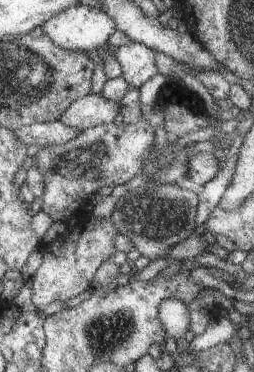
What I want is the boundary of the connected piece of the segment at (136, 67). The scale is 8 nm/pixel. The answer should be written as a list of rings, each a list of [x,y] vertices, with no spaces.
[[[134,41],[116,48],[116,58],[123,70],[121,76],[130,86],[140,88],[159,73],[156,55],[155,50]]]

